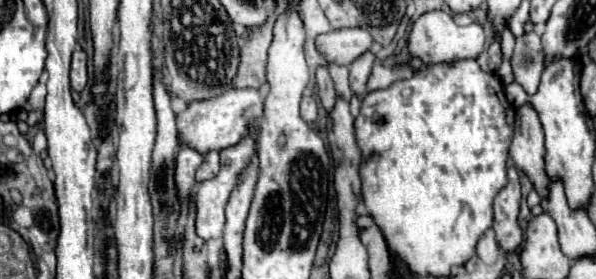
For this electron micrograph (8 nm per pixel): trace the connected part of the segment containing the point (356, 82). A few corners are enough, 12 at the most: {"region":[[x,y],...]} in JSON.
{"region":[[367,51],[349,65],[351,91],[355,97],[367,93],[375,55]]}

